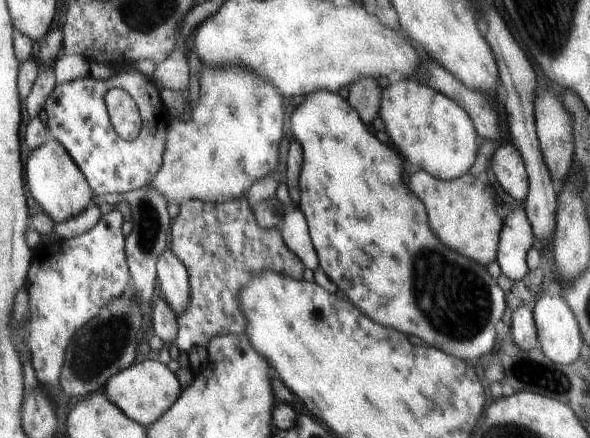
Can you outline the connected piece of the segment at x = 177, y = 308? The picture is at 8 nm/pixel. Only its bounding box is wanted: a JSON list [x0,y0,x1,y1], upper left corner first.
[156,246,189,316]

